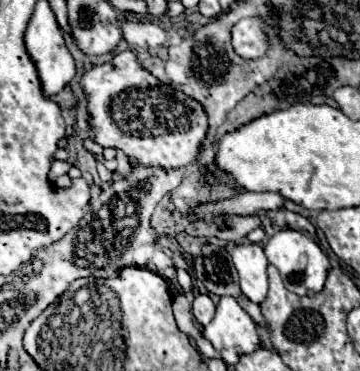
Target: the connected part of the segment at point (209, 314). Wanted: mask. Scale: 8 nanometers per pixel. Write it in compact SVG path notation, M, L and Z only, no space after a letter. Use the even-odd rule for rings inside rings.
M197 295L193 301L193 315L201 325L207 325L213 319L215 313L215 305L211 301L209 295ZM201 299L201 301L199 301Z

